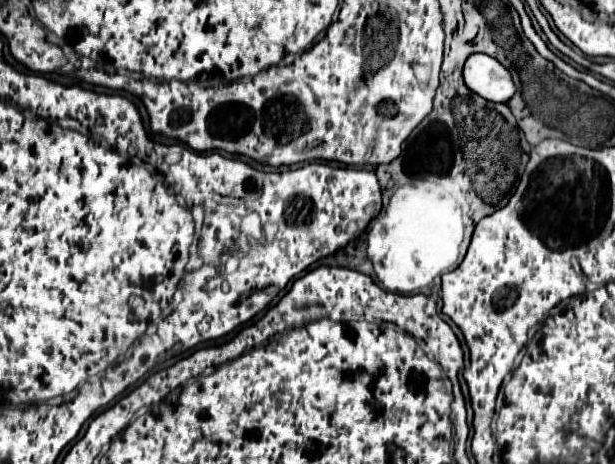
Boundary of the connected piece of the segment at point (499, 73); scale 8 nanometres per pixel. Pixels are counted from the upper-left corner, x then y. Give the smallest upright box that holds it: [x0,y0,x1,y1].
[463,54,517,104]

